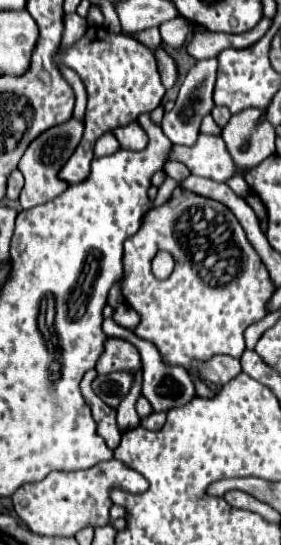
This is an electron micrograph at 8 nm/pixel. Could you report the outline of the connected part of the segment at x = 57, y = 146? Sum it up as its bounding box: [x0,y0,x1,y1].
[18,117,84,210]

